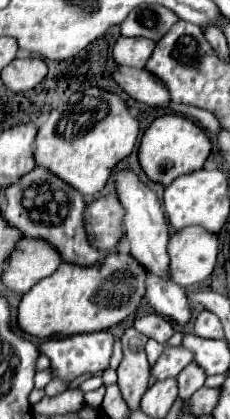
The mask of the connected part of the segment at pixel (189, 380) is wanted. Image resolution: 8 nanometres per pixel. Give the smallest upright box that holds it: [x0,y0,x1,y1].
[177,364,205,400]

